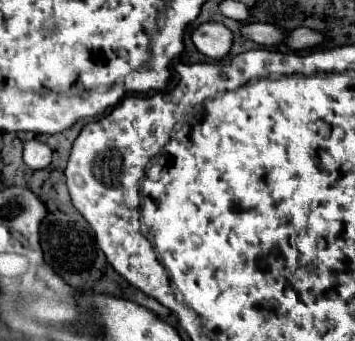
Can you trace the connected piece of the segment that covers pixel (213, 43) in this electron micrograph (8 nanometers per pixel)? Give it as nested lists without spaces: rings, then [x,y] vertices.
[[[200,24],[192,32],[192,42],[210,60],[222,60],[232,48],[232,32],[224,24]]]

